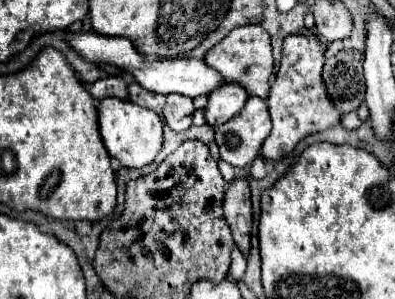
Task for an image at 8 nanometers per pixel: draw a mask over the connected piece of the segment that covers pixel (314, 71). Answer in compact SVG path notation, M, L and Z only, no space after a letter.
M289 35L285 39L281 67L267 97L273 129L261 147L261 157L265 161L281 161L307 135L339 125L341 113L325 93L325 85L321 81L321 69L323 69L323 47L319 45L317 37Z

